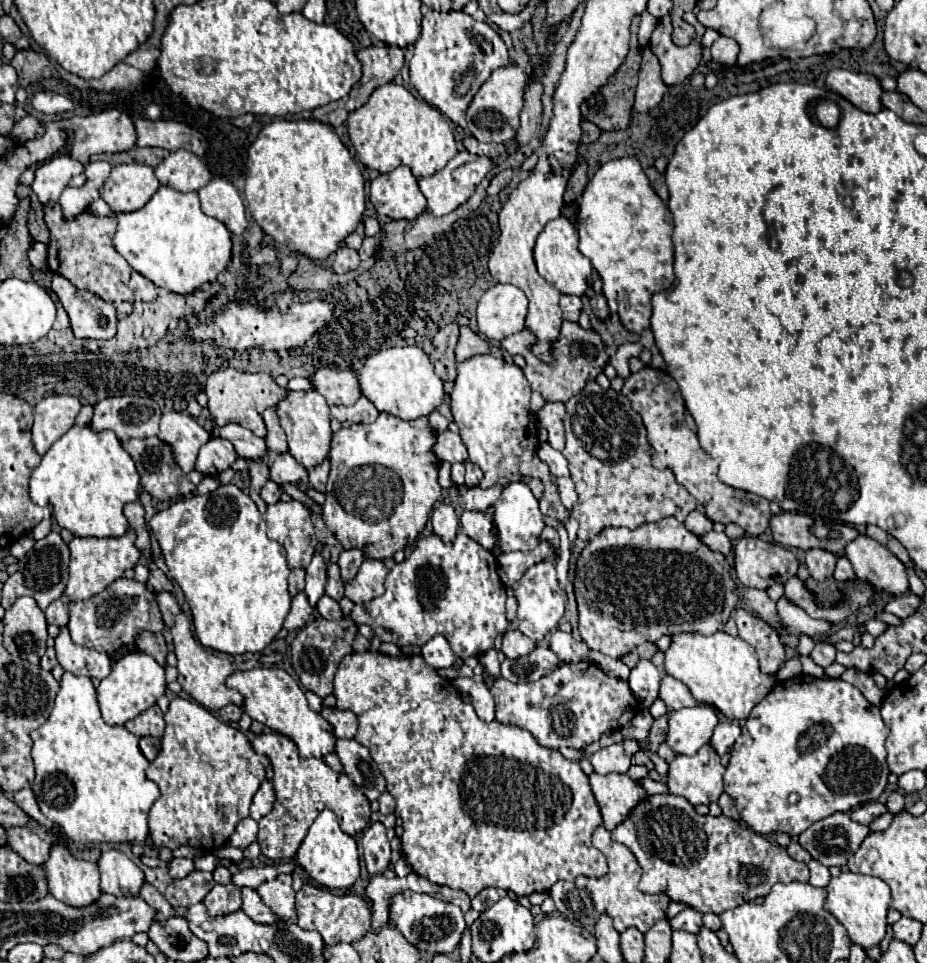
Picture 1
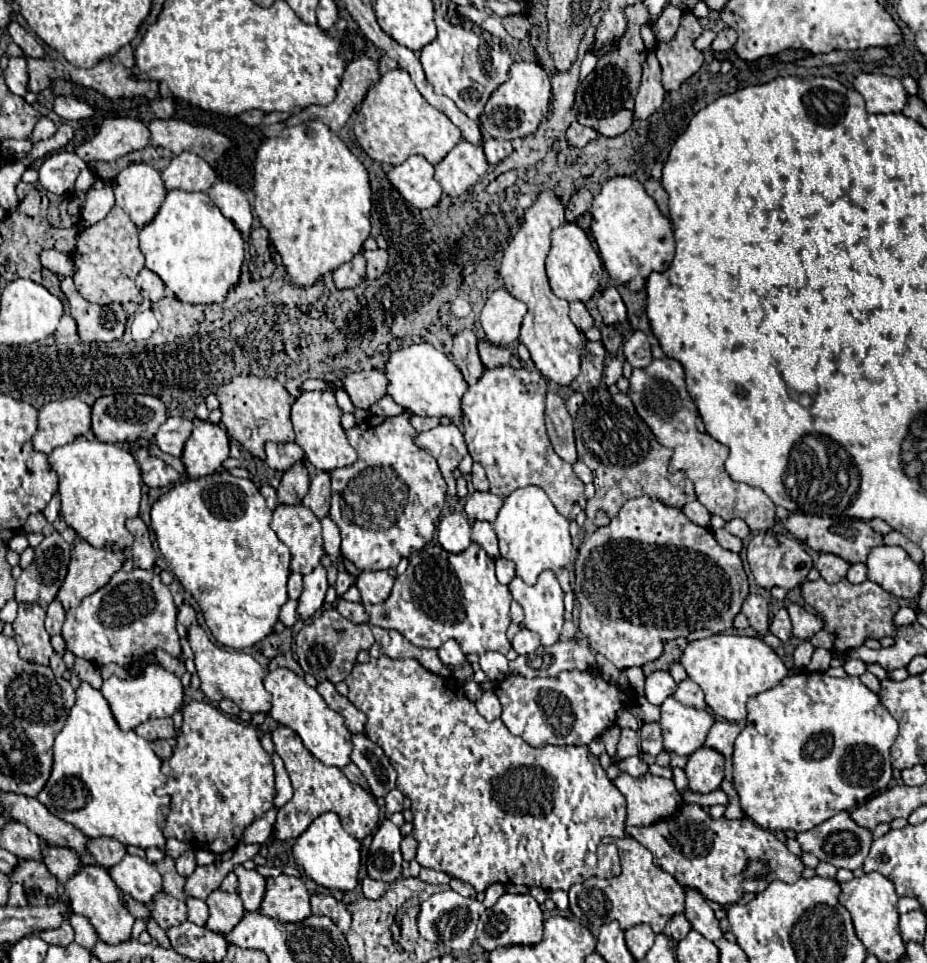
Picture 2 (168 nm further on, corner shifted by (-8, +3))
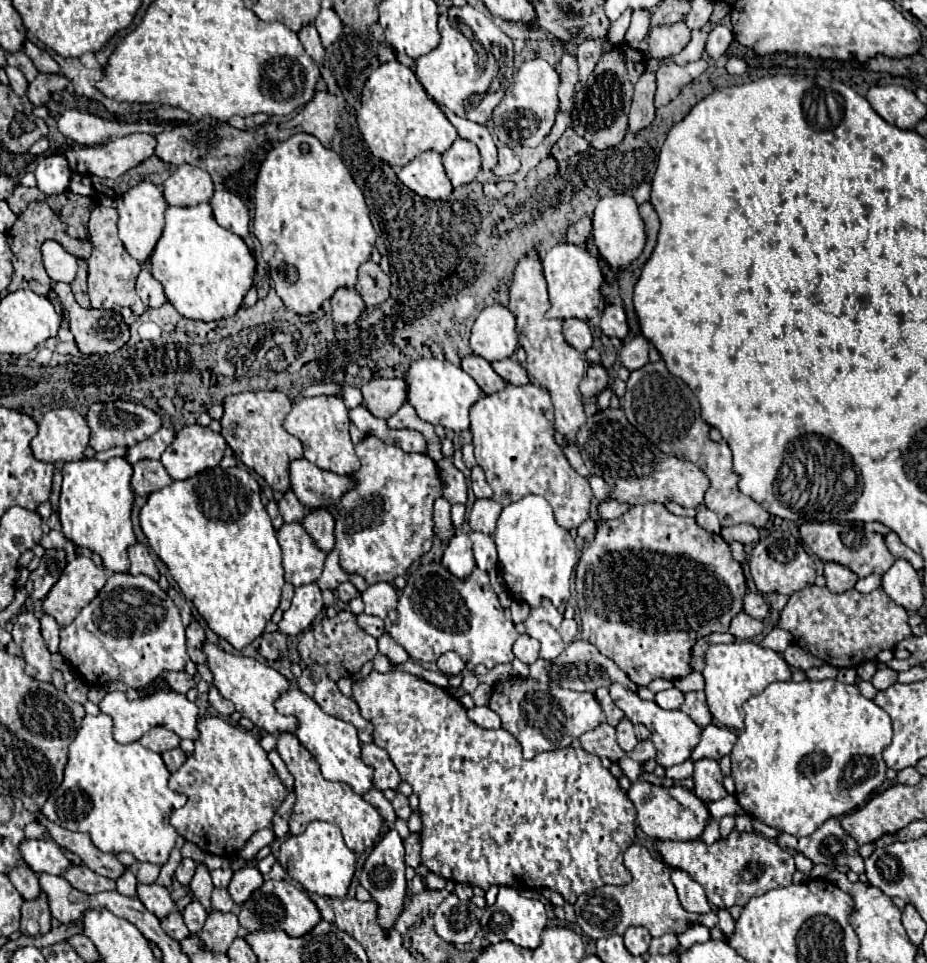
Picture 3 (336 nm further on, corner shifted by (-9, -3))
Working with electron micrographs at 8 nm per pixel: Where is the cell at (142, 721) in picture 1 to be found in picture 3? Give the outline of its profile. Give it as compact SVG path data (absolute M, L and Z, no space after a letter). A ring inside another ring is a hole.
M152 727L146 735L142 735L140 743L146 749L152 749L156 753L164 753L168 749L174 749L180 745L180 737L174 731L168 731L166 727Z

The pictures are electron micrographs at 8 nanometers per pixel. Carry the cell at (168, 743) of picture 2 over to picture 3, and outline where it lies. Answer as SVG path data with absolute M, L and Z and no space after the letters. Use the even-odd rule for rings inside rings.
M176 747L176 749L170 749L170 751L162 753L162 759L164 759L168 771L174 773L174 771L176 771L184 761L186 761L186 753L184 753L180 747Z

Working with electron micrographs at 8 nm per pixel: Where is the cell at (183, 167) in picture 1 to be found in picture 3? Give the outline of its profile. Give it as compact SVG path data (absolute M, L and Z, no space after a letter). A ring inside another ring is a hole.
M180 165L166 181L164 181L164 197L168 205L188 207L210 201L214 193L214 185L210 175L194 165Z

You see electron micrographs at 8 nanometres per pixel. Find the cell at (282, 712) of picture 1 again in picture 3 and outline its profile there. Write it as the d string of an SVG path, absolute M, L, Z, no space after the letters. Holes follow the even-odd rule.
M290 687L288 691L284 691L276 703L274 703L276 711L282 715L292 715L298 719L298 729L294 731L294 735L300 739L300 743L314 755L314 759L320 763L320 771L328 781L342 781L348 783L358 795L366 793L372 789L372 767L368 769L364 765L364 761L360 759L360 739L356 735L356 727L336 719L332 715L326 715L318 703L306 695L304 691L300 691L298 687Z

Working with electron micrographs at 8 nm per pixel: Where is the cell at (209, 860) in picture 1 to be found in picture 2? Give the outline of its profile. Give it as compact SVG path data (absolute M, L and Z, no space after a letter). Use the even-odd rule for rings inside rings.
M241 865L235 869L235 875L239 879L239 891L237 893L239 893L241 901L243 901L245 911L249 911L249 913L257 911L259 905L261 905L261 899L265 895L265 879L263 879L263 875L259 875L255 869L247 871Z

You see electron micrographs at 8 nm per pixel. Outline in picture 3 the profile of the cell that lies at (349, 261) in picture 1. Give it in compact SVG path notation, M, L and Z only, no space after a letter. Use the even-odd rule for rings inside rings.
M348 287L336 289L336 293L330 301L332 301L332 317L338 325L354 323L366 307L360 293L356 289L348 289Z

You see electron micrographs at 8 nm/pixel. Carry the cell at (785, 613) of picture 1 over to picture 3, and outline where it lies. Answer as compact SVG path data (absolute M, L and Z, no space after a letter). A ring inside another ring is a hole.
M780 627L772 629L772 631L764 637L764 641L762 641L764 647L768 647L768 649L772 649L772 651L776 651L776 653L782 653L790 643L792 643L792 635L790 635L788 631L780 629Z

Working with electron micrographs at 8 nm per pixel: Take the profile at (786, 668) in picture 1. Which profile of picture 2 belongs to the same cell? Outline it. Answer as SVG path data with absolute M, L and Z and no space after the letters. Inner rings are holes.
M803 641L797 649L795 649L795 667L801 667L805 669L811 661L811 655L813 655L815 647L811 645L811 641Z

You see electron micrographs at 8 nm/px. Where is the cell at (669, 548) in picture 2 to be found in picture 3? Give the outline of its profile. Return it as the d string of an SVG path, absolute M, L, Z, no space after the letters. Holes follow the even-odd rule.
M662 503L634 505L620 517L600 523L594 541L582 551L582 557L576 567L576 601L578 601L578 609L580 609L580 619L582 619L582 639L592 643L602 655L612 659L620 667L620 671L624 671L638 685L648 685L650 681L654 681L658 677L676 681L676 679L688 675L692 645L700 637L706 637L710 633L726 633L730 627L730 621L742 611L744 595L746 595L746 577L744 577L740 563L730 555L728 543L720 535L714 535L714 533L708 533L706 529L702 529L692 517L672 515Z

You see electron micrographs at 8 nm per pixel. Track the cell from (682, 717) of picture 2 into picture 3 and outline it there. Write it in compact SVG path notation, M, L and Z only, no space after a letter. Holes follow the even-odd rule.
M612 683L612 685L610 685L610 697L612 697L612 701L624 711L626 719L630 719L632 723L642 723L642 725L646 725L646 727L650 729L652 741L654 741L656 751L658 751L658 755L656 755L658 765L662 765L662 767L668 769L668 767L672 767L672 765L680 765L680 763L684 763L686 759L690 759L694 747L696 747L698 741L700 741L702 729L700 729L686 713L682 713L680 709L666 711L666 709L658 707L654 701L644 701L644 699L640 699L634 691L622 687L620 683Z

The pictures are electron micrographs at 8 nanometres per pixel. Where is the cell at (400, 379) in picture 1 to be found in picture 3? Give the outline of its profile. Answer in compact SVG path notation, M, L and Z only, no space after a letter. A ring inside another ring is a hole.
M436 357L412 361L406 371L406 385L408 385L406 399L418 411L420 419L432 425L442 425L444 429L450 429L456 433L468 429L470 425L468 409L482 395L476 381L468 373L464 373L460 365L454 365L446 359L436 359Z

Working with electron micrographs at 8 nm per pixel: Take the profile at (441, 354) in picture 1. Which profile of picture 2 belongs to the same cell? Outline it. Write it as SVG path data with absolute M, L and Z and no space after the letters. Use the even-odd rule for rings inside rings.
M469 329L459 331L455 335L451 359L457 363L457 367L461 369L461 373L465 375L469 385L475 385L481 379L481 375L485 373L485 365L481 363L479 353L477 353L477 337Z

